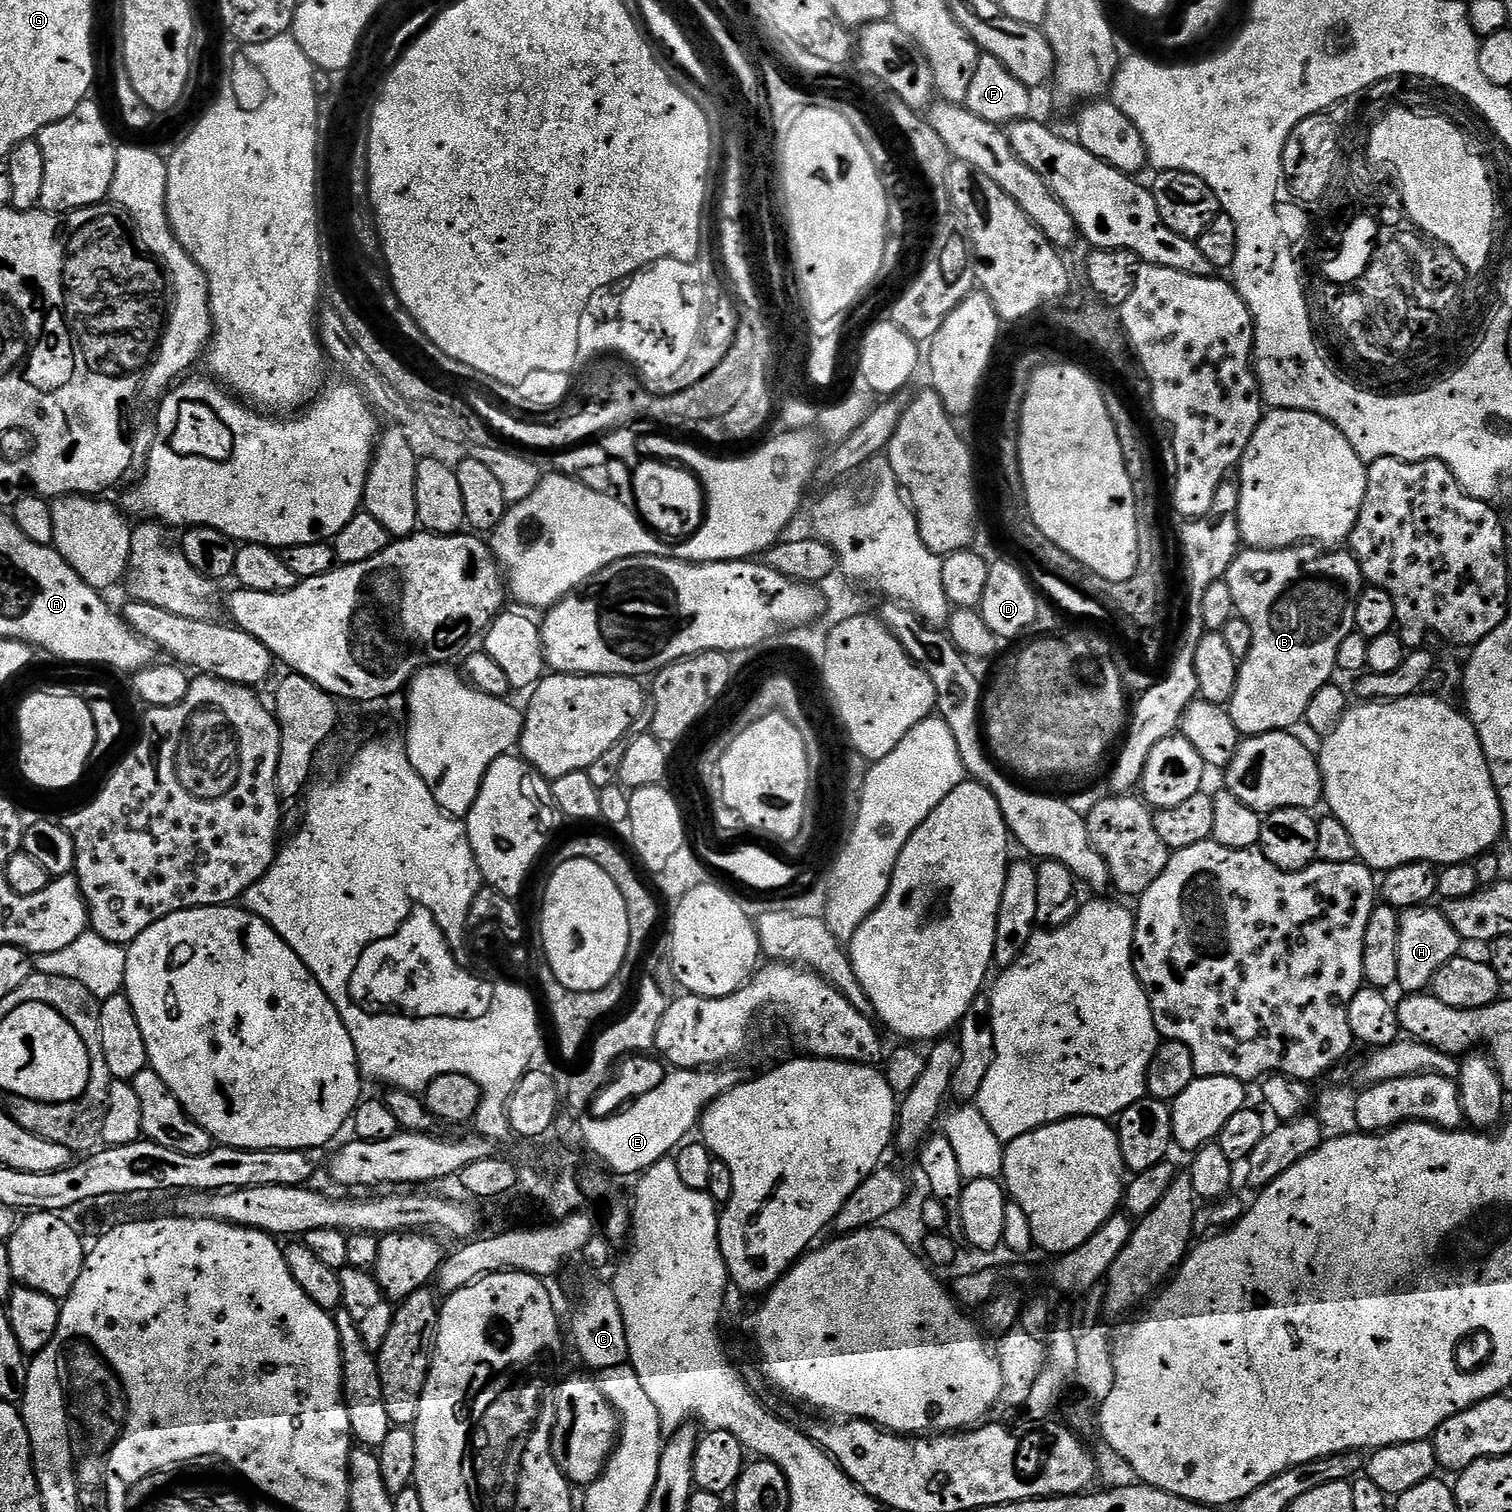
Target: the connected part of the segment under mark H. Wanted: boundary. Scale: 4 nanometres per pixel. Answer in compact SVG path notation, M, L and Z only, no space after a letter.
M1439 907L1406 908L1400 912L1400 933L1398 934L1398 978L1396 984L1404 994L1420 994L1431 985L1434 974L1453 958L1461 955L1460 935L1446 922Z

